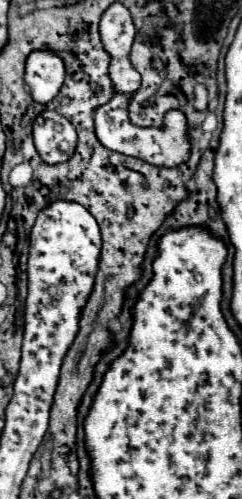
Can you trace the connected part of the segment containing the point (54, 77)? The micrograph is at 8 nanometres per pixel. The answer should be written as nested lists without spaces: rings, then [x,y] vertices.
[[[51,50],[33,52],[26,60],[24,81],[30,86],[35,102],[47,104],[51,102],[63,86],[65,66],[63,60]]]

